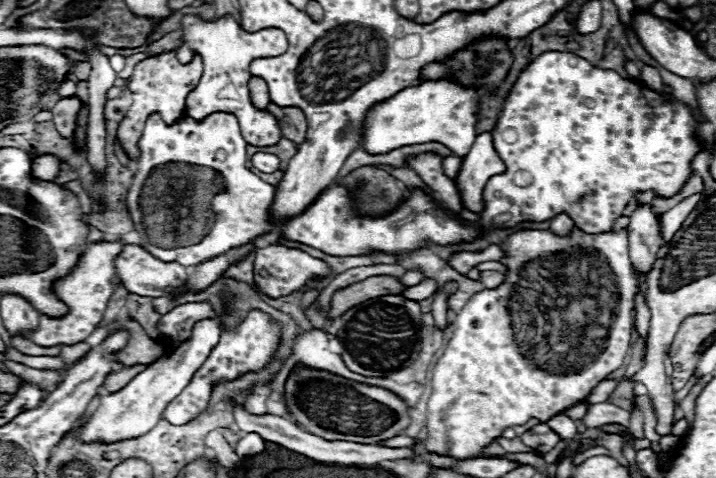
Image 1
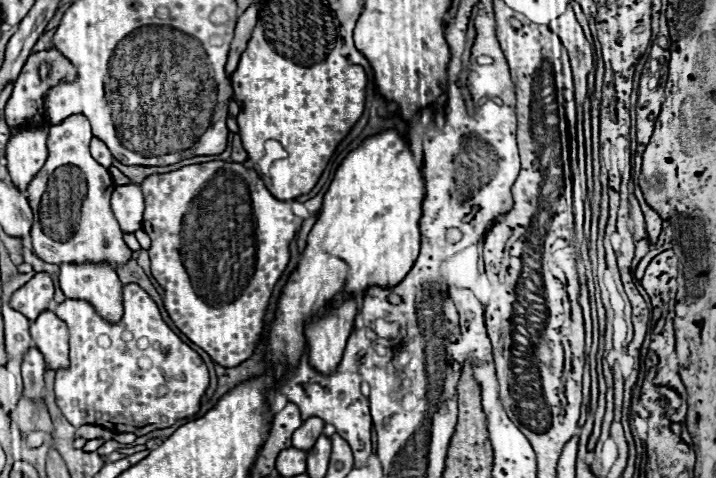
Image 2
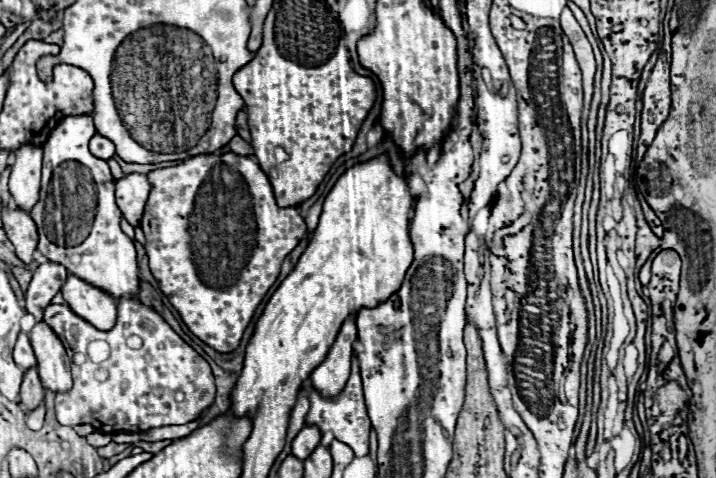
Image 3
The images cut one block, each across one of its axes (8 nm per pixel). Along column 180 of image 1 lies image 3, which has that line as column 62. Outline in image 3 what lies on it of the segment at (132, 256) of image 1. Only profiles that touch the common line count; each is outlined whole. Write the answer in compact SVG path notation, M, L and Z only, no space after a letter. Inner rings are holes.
M46 262L40 264L34 270L32 282L26 290L24 302L26 302L26 310L36 316L36 320L40 322L44 316L44 308L50 304L50 300L60 292L64 278L68 278L68 270L56 262Z

